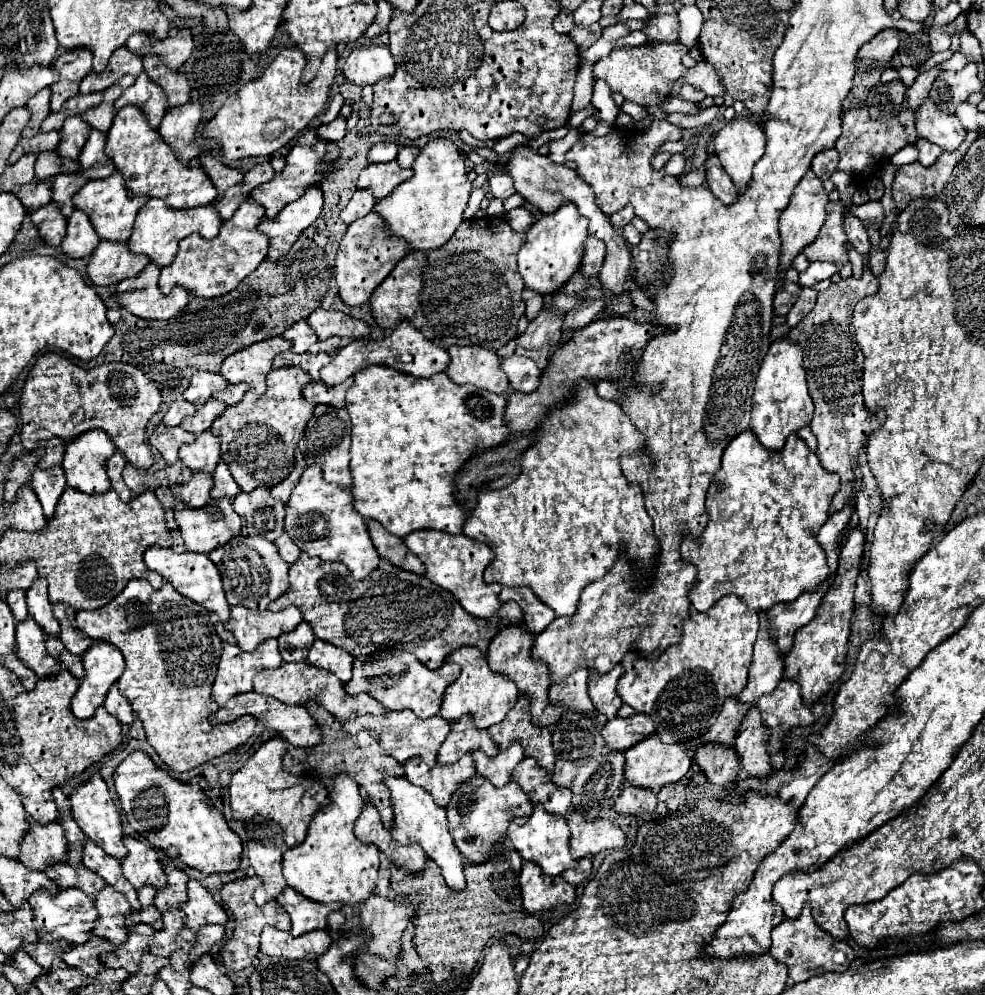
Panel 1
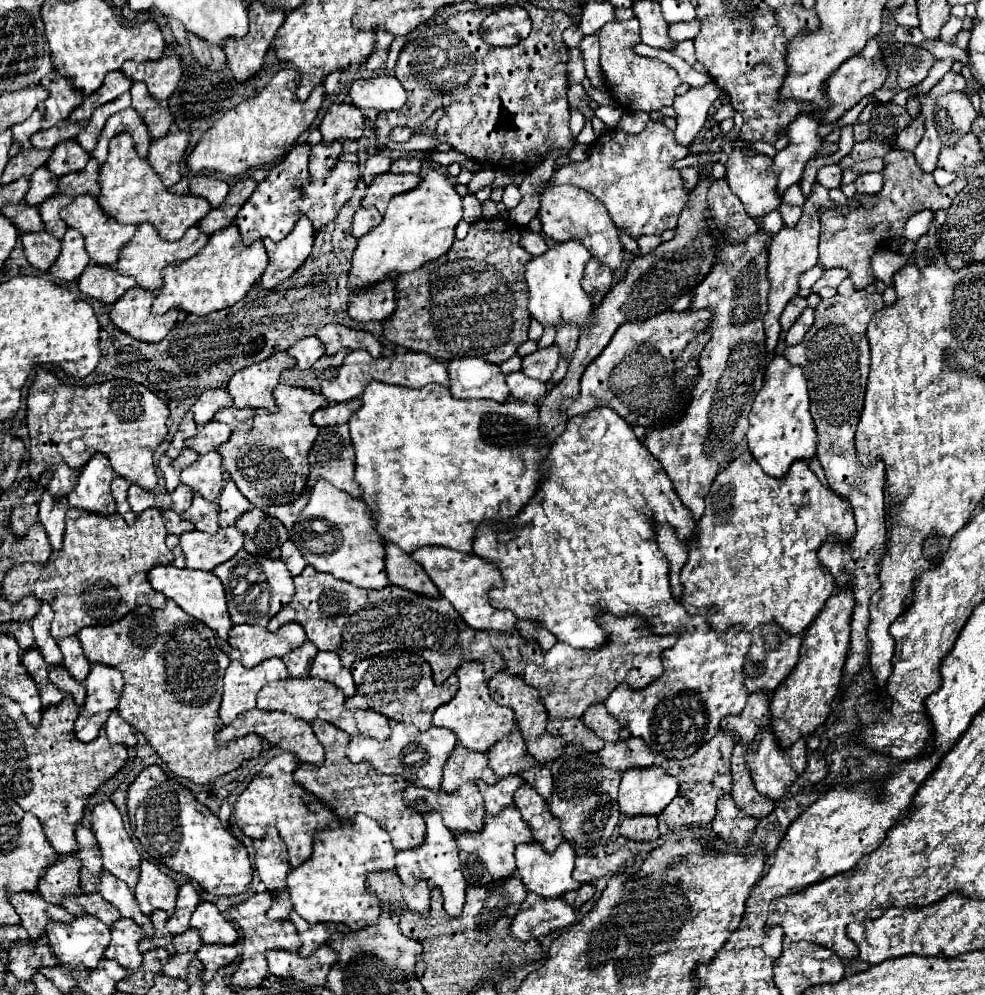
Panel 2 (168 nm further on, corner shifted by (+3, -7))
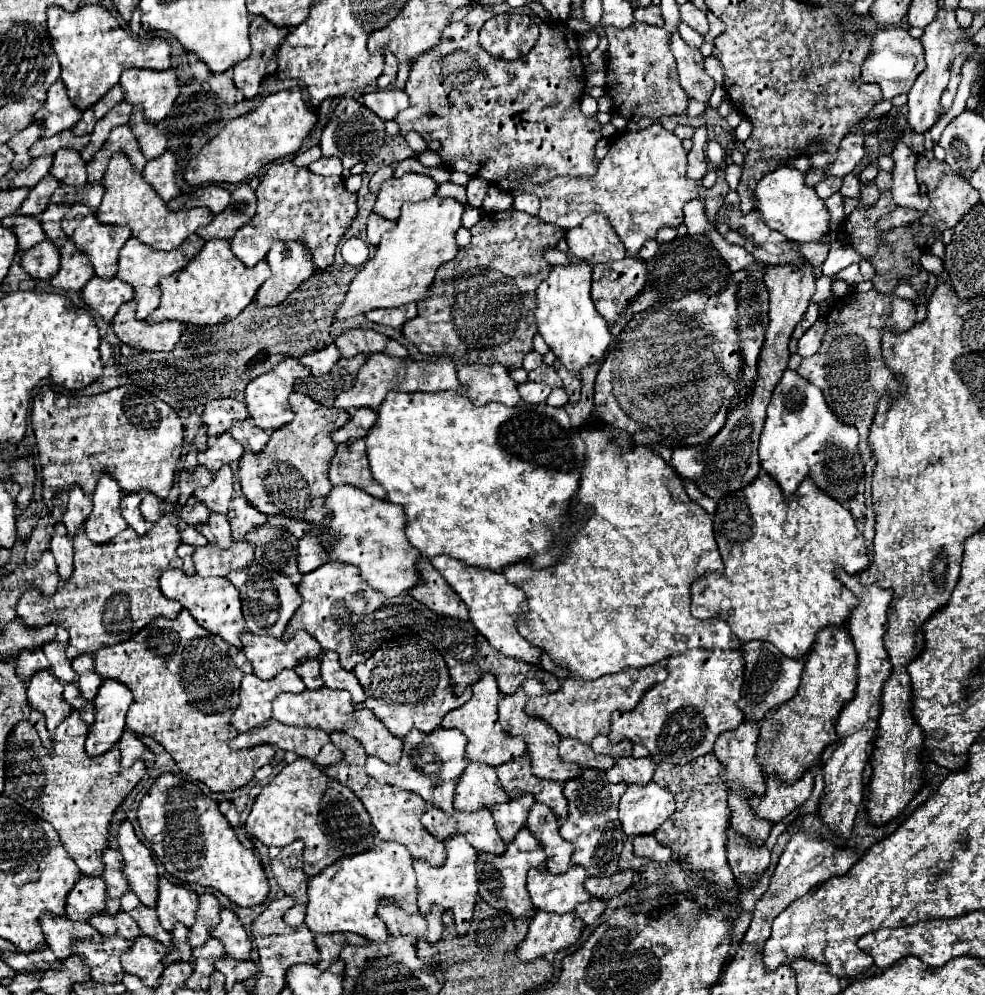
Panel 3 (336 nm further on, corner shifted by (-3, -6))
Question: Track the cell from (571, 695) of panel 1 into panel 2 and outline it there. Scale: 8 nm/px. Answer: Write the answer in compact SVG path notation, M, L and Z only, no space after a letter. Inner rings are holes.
M548 719L546 731L550 735L564 737L566 743L582 745L588 751L598 751L604 747L604 741L598 735L592 735L592 731L584 727L582 719Z

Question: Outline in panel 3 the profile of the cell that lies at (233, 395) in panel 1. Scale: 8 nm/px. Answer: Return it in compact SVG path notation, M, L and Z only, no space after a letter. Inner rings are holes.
M250 420L244 422L234 422L230 428L230 434L250 452L262 452L266 448L266 440L270 440L270 434L254 426Z

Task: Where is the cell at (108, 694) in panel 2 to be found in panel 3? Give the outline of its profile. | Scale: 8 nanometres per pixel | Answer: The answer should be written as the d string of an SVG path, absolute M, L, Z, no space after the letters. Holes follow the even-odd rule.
M104 680L94 698L96 722L86 738L86 754L100 756L118 744L124 730L124 718L132 704L132 692L116 680Z

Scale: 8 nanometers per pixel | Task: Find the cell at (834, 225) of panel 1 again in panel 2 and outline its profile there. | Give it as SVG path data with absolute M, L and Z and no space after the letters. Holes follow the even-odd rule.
M892 149L884 157L884 187L876 195L876 205L872 209L864 209L862 205L854 209L850 215L842 217L836 209L828 209L822 213L822 233L820 233L820 259L818 267L832 269L842 267L850 273L850 279L856 289L864 289L874 281L874 273L870 269L870 257L878 249L878 243L886 239L886 243L896 243L904 233L904 223L914 213L930 209L948 209L954 201L954 197L966 187L966 175L958 175L956 181L952 181L946 187L938 187L934 183L932 173L924 173L916 161L914 155L908 151Z

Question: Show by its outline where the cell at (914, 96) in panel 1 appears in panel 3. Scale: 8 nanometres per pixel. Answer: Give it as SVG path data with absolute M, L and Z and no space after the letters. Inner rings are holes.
M898 144L892 152L894 170L892 170L892 200L896 206L906 206L914 210L926 210L928 208L928 196L922 196L916 182L916 154L906 148L904 144Z

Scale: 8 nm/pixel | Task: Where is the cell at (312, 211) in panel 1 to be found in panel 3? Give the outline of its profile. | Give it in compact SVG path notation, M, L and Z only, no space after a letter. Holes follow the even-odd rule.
M274 242L268 254L268 266L272 276L262 284L256 294L256 304L260 308L276 306L288 298L304 280L308 280L312 270L308 248L300 242Z

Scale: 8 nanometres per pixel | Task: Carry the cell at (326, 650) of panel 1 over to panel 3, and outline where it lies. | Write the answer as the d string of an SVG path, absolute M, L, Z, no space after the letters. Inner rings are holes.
M326 652L320 660L322 664L322 680L324 680L324 686L328 688L334 688L334 690L348 690L352 694L352 702L358 704L358 702L364 702L366 694L358 682L358 678L354 676L354 672L348 672L340 666L338 662L338 654L334 652Z

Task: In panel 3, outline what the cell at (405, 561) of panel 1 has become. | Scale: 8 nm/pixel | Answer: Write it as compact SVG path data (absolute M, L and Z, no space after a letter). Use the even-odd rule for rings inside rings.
M422 558L418 564L422 572L424 584L416 586L410 590L410 596L422 602L428 610L434 614L442 614L442 618L458 618L458 620L468 620L468 610L466 604L458 598L458 594L452 590L452 586L442 578L438 570L430 564L428 558Z

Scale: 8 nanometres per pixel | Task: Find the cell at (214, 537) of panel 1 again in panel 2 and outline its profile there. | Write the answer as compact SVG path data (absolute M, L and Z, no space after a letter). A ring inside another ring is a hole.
M236 527L218 529L216 535L188 531L180 535L180 547L186 557L186 567L212 571L216 565L234 557L242 549L244 535Z

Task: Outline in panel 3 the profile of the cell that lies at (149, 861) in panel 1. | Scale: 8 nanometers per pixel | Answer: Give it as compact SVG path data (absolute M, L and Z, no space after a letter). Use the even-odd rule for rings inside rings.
M160 880L158 886L158 918L164 930L172 932L176 922L182 922L184 926L192 926L198 910L198 894L194 890L188 890L186 886L176 886L168 880Z

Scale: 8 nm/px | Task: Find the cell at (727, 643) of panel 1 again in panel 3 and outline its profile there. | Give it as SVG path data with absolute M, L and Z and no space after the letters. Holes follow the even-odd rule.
M688 650L686 654L668 658L668 678L650 690L640 698L638 706L632 712L620 714L614 712L612 716L612 732L610 742L622 742L630 740L632 744L642 744L650 750L654 760L662 760L668 764L688 764L694 758L700 758L704 754L712 752L712 746L716 738L726 732L738 728L744 718L742 712L738 712L738 698L742 688L742 676L744 676L744 658L740 650Z

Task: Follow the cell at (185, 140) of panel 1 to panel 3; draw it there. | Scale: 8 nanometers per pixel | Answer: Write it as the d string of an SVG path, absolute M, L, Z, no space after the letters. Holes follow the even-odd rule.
M164 152L160 158L154 158L146 162L142 178L160 194L164 202L170 202L172 198L180 196L180 190L176 188L174 182L174 170L176 170L176 154L174 152Z

